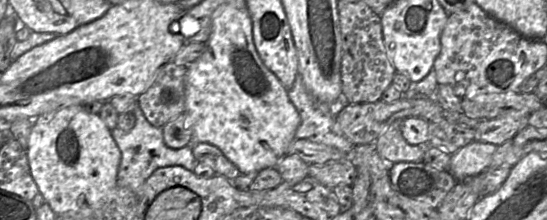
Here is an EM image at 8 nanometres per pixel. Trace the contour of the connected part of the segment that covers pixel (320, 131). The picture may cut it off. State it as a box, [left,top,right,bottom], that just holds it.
[287,73,354,152]

